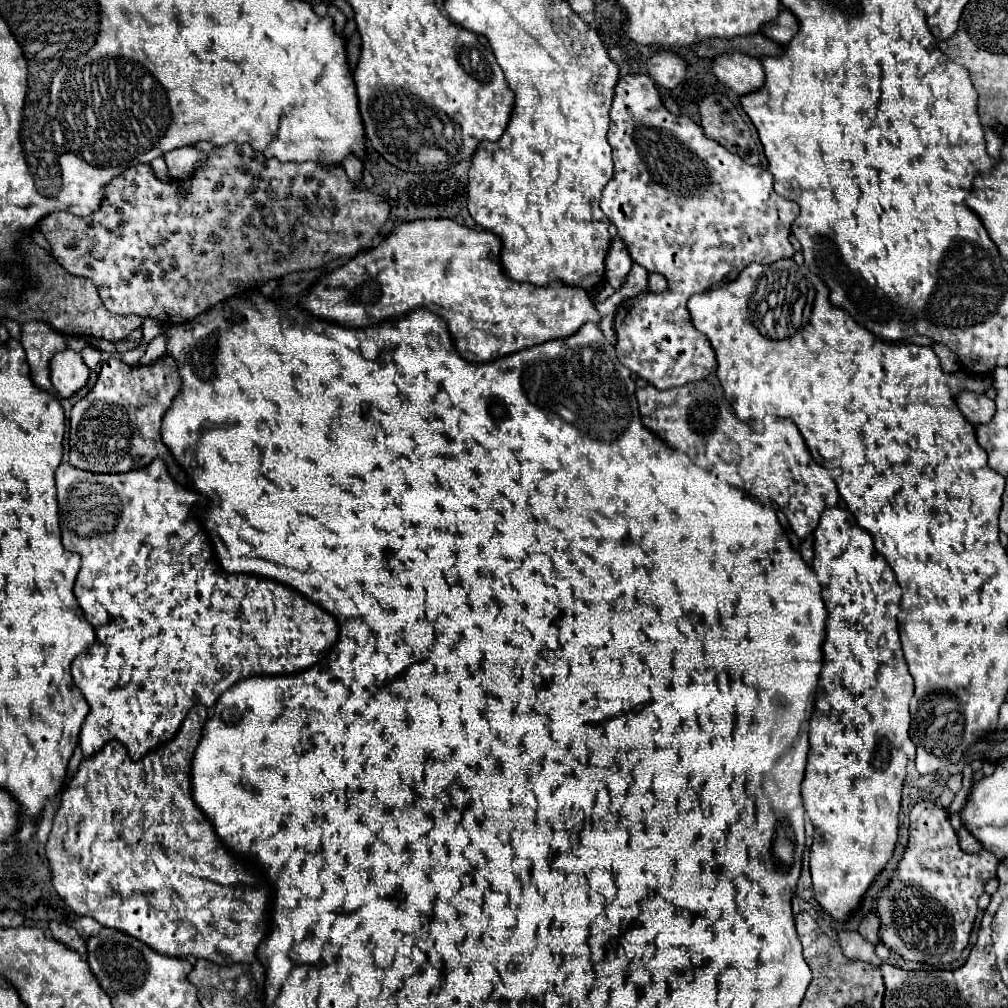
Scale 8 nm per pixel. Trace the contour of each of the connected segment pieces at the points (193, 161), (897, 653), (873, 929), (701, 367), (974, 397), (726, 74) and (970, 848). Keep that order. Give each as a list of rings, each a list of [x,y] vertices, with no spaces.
[[[174,148],[164,156],[174,180],[192,178],[194,172],[204,164],[204,158],[206,158],[206,152],[198,148]]]
[[[842,508],[822,512],[814,530],[812,568],[822,586],[828,618],[822,646],[822,672],[810,720],[810,752],[802,782],[802,800],[814,824],[814,844],[810,846],[814,896],[834,920],[844,922],[858,908],[862,894],[890,860],[898,840],[900,794],[908,762],[902,752],[902,742],[908,738],[911,722],[908,706],[915,687],[898,634],[896,614],[900,612],[900,586],[884,556],[874,550],[872,536],[856,524],[852,512]]]
[[[868,912],[866,914],[866,918],[860,922],[860,926],[858,926],[858,932],[868,940],[868,942],[872,942],[872,944],[878,944],[878,918],[876,918],[876,914],[874,912]]]
[[[630,74],[618,80],[610,108],[608,142],[612,146],[614,176],[602,192],[600,208],[618,228],[632,260],[648,272],[666,276],[670,284],[666,294],[644,292],[626,300],[618,308],[614,316],[618,358],[626,368],[660,390],[702,380],[716,370],[716,354],[708,338],[694,328],[686,308],[688,298],[710,290],[730,272],[732,266],[744,268],[750,262],[772,264],[782,258],[792,258],[794,248],[788,242],[788,236],[792,218],[798,216],[800,208],[774,192],[772,174],[768,170],[762,166],[748,166],[740,156],[726,152],[726,148],[714,140],[708,140],[702,128],[688,116],[670,114],[650,76]]]
[[[960,392],[958,394],[958,408],[964,412],[964,416],[974,424],[988,424],[988,420],[996,414],[996,404],[986,394],[976,392]]]
[[[728,52],[728,54],[718,54],[712,58],[712,72],[718,82],[726,84],[732,88],[736,94],[748,94],[758,90],[764,84],[764,68],[758,64],[758,58],[748,56],[744,52]]]
[[[962,828],[960,832],[958,832],[958,840],[960,840],[960,848],[964,850],[964,852],[978,852],[982,846],[980,846],[980,842],[966,830],[966,828]]]

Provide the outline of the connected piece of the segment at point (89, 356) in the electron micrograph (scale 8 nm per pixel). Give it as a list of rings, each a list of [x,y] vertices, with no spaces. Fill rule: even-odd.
[[[86,346],[82,352],[82,360],[94,370],[96,366],[98,366],[98,362],[100,362],[100,356],[102,356],[102,352],[98,350],[98,348],[92,348],[92,346]]]

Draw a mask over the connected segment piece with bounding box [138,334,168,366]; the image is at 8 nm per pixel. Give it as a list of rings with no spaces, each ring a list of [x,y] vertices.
[[[158,334],[150,344],[148,344],[148,350],[144,352],[144,356],[140,358],[140,366],[150,366],[152,362],[156,362],[158,358],[166,356],[166,342],[168,342],[168,336],[166,334]]]

